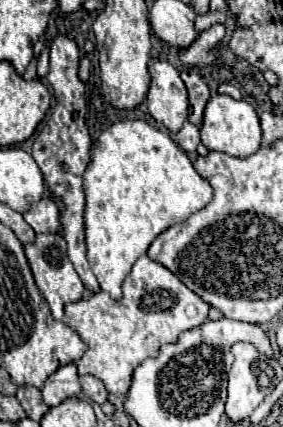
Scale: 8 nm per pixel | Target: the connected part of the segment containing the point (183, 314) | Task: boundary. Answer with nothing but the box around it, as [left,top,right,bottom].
[65,254,209,396]

